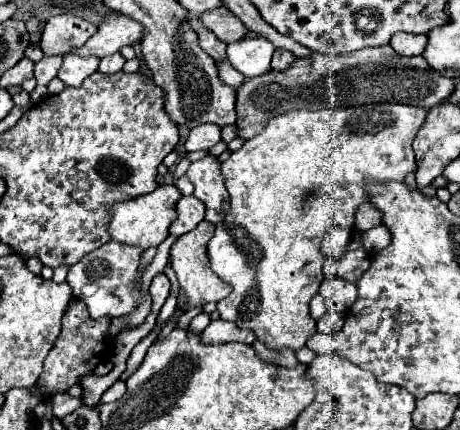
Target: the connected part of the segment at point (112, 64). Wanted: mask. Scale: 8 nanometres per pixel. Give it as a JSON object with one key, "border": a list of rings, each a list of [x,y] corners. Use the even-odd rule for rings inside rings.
{"border":[[[120,52],[110,54],[110,56],[106,56],[106,58],[100,60],[98,72],[102,72],[102,74],[114,74],[114,72],[120,72],[122,66],[124,66],[124,62],[126,62],[126,60],[124,60],[124,56],[122,56]]]}

